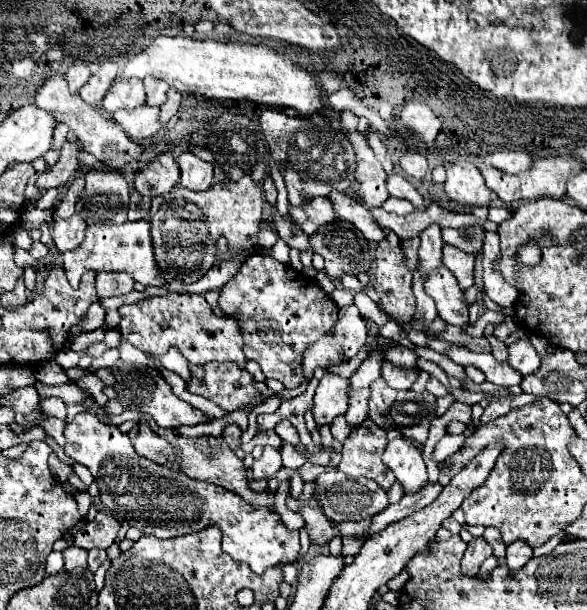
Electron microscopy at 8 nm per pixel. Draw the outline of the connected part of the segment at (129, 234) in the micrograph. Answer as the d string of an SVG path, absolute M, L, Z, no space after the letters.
M147 220L87 226L85 240L81 242L81 246L71 252L63 252L63 268L65 268L67 280L73 288L79 286L79 280L85 270L127 272L127 274L131 274L131 278L135 282L141 282L143 286L161 286L163 284L161 268L157 266L155 248L151 242L151 224Z

